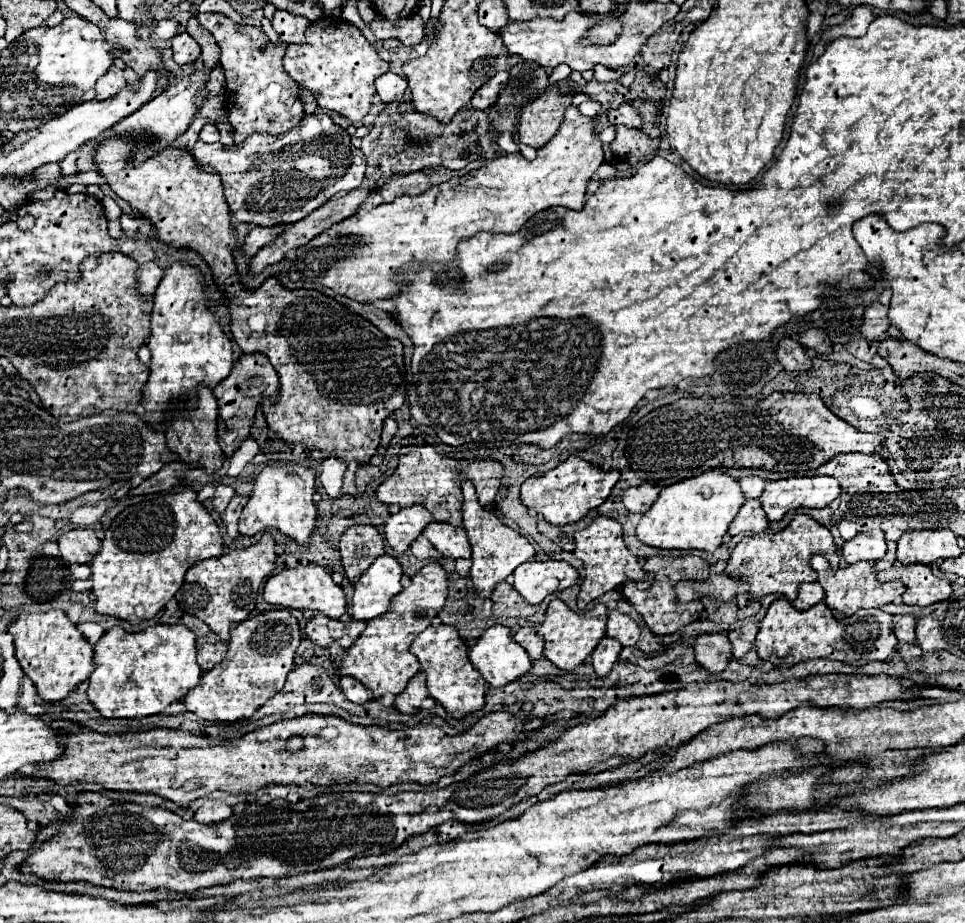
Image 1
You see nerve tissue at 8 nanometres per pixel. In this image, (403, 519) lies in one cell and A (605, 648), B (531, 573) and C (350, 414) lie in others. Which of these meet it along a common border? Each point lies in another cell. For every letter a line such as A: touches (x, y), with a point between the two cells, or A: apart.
A: apart
B: apart
C: apart

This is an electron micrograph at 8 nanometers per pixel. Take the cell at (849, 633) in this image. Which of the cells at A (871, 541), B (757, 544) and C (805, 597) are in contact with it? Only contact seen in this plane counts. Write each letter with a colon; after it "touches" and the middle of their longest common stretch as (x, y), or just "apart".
A: apart
B: touches (784, 597)
C: touches (804, 609)

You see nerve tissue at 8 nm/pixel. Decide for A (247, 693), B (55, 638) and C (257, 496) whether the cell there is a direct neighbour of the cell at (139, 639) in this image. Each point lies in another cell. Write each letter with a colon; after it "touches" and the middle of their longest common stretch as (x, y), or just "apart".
A: touches (193, 686)
B: touches (93, 661)
C: apart

